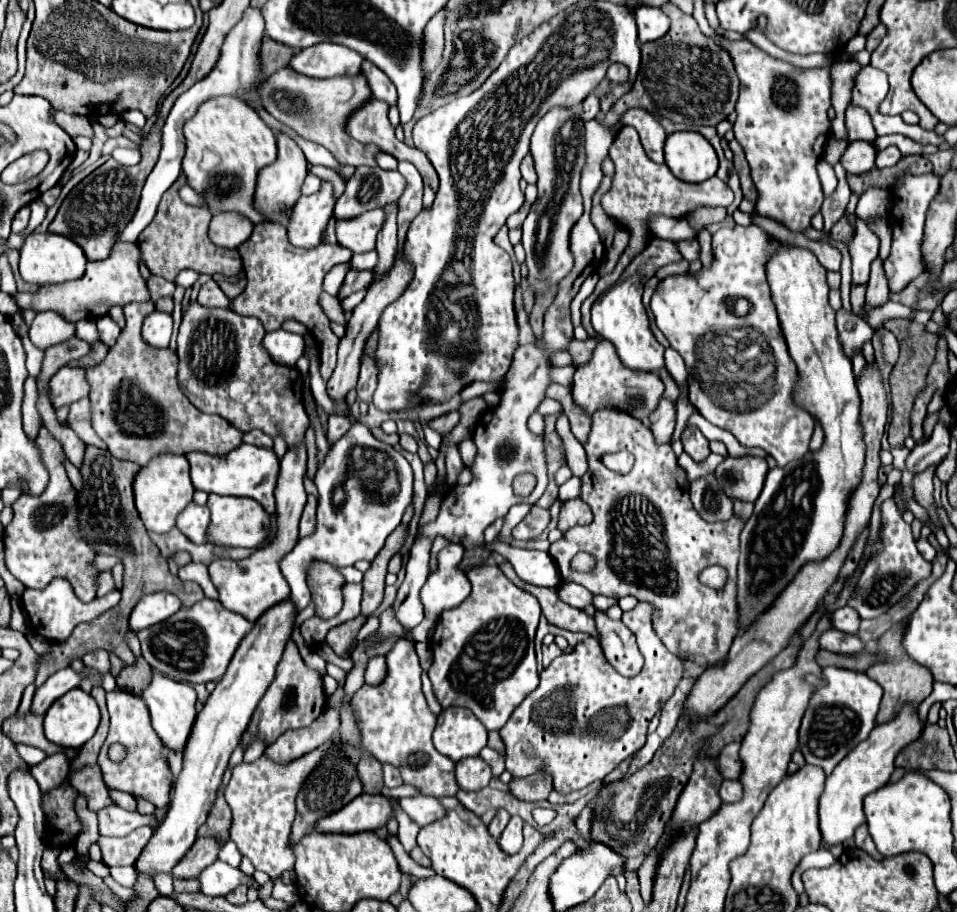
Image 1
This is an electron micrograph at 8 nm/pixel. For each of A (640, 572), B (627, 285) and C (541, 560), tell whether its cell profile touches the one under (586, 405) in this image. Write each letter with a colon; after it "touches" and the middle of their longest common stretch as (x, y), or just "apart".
A: touches (618, 411)
B: touches (622, 362)
C: apart

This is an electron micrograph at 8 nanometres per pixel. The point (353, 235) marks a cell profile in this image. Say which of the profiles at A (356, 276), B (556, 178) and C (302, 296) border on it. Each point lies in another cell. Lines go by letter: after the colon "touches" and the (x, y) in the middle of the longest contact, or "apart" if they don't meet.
A: apart
B: apart
C: touches (346, 247)

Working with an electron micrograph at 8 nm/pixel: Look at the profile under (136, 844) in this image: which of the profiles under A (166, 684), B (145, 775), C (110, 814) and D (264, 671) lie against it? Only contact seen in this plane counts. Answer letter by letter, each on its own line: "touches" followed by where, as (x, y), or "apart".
A: apart
B: apart
C: touches (126, 834)
D: touches (145, 845)

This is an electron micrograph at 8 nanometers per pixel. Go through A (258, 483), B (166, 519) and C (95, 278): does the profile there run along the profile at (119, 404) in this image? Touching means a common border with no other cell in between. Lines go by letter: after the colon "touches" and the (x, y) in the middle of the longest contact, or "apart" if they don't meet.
A: touches (213, 455)
B: touches (162, 454)
C: touches (136, 301)

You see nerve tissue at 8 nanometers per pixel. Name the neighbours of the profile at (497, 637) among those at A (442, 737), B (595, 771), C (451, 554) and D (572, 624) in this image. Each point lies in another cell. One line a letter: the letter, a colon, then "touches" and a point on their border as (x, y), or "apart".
A: touches (471, 712)
B: touches (521, 702)
C: touches (463, 599)
D: touches (521, 588)

